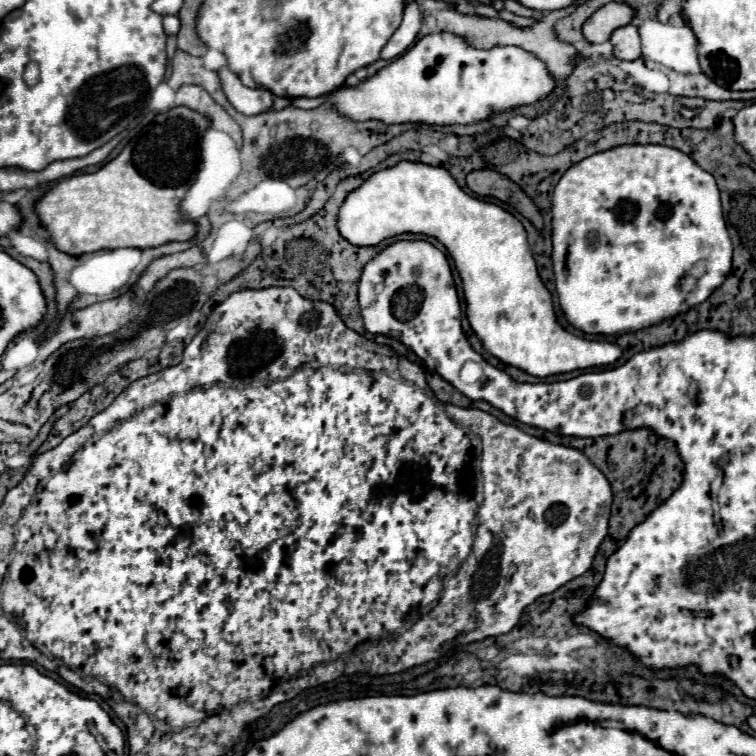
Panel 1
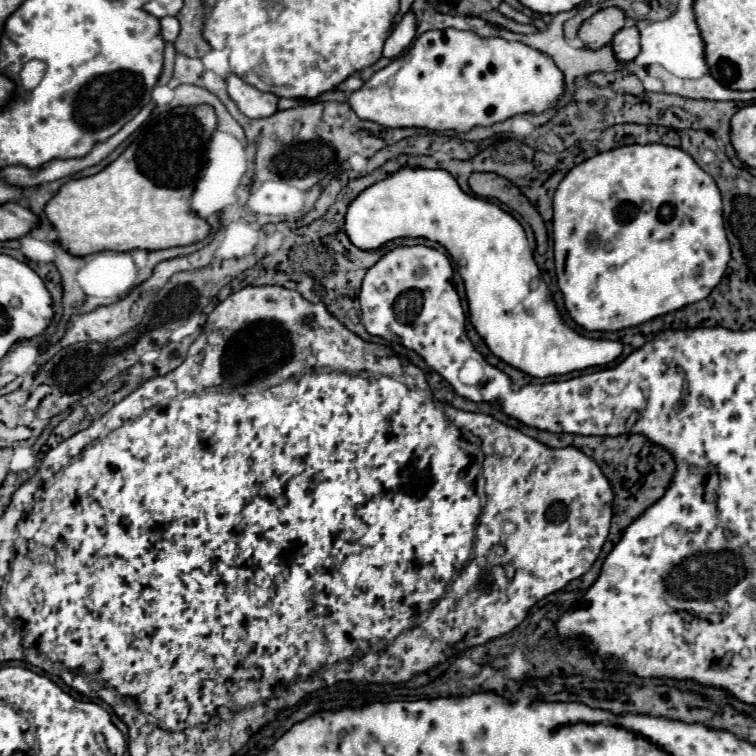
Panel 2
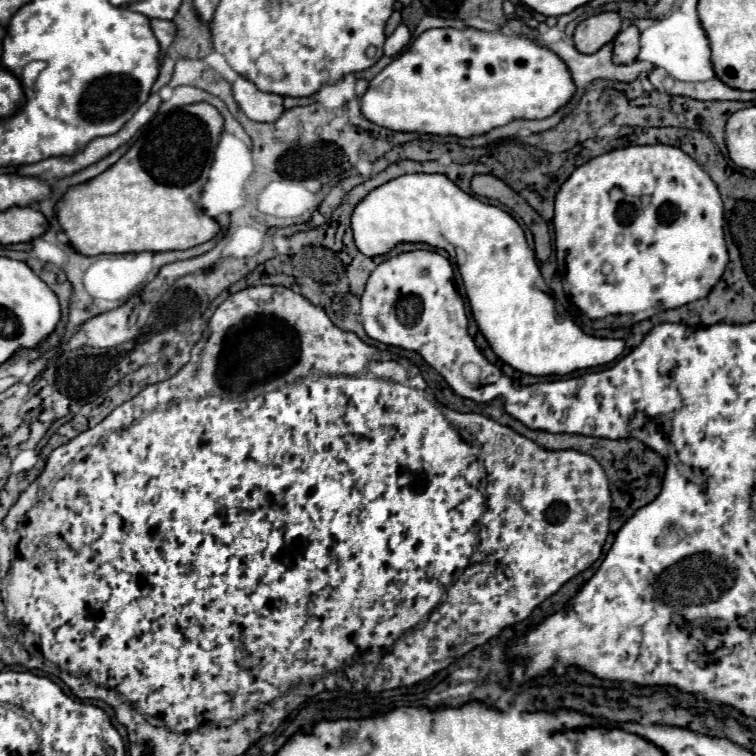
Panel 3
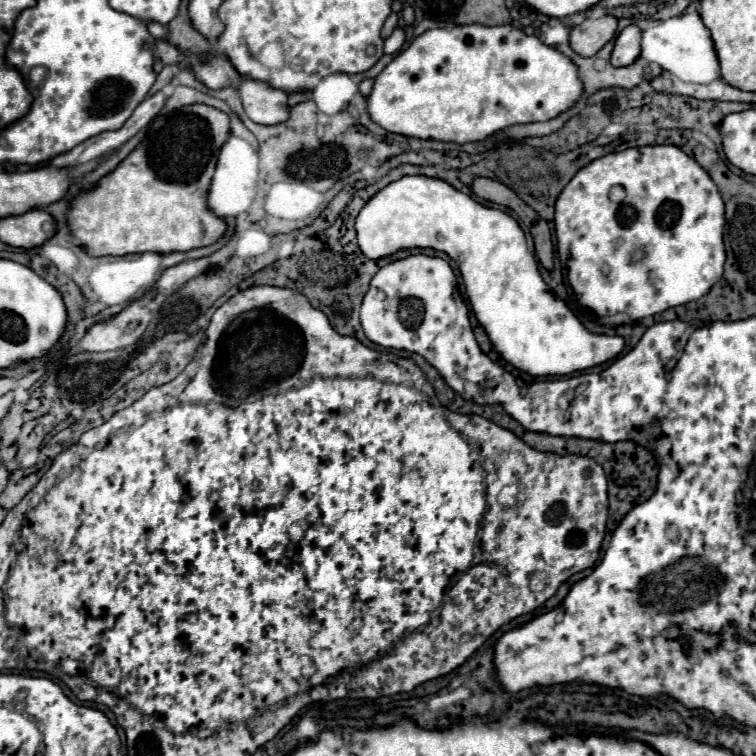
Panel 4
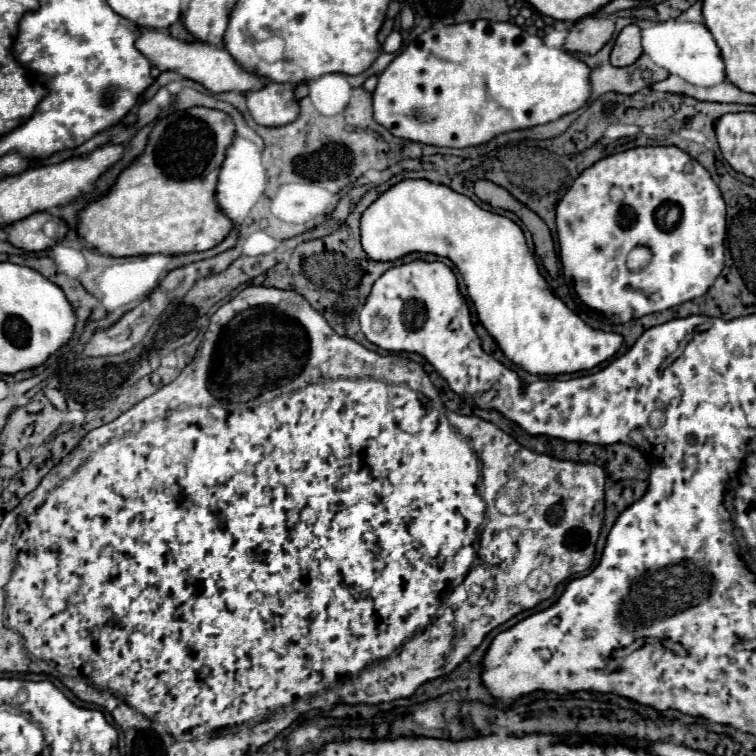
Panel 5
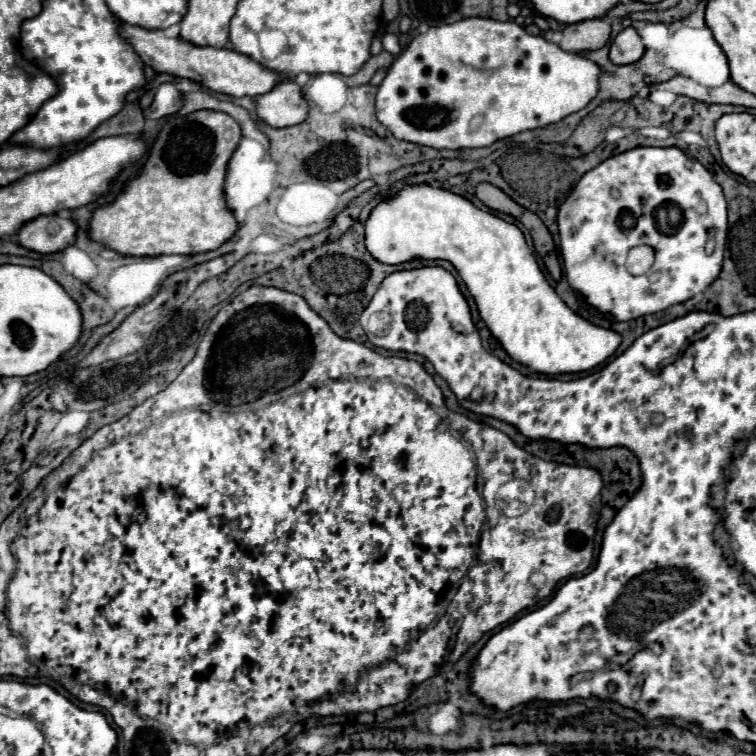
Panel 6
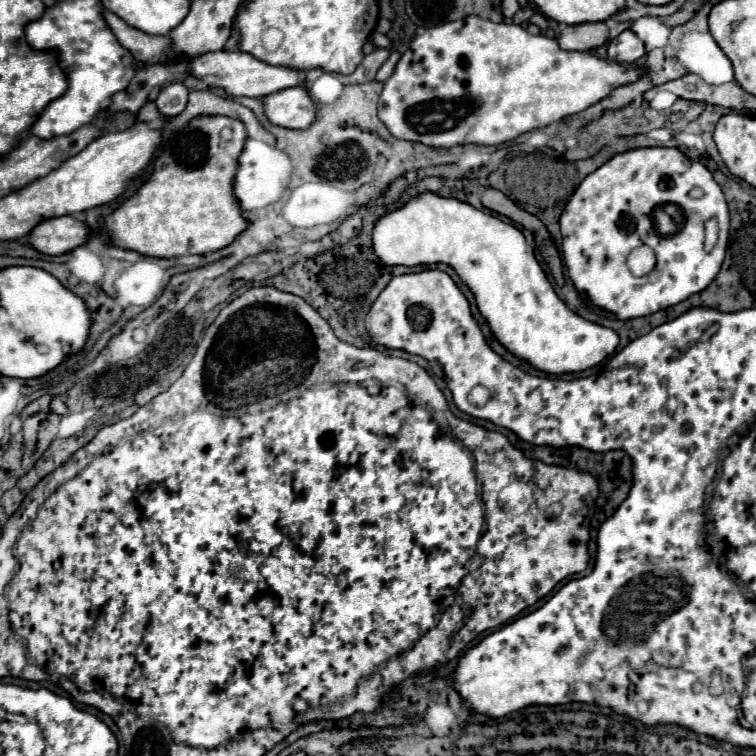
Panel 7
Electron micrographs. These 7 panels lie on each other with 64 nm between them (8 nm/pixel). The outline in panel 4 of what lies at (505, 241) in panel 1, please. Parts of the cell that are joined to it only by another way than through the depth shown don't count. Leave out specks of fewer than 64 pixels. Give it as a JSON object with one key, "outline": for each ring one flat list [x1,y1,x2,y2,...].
{"outline":[[402,176,390,182,358,212,356,234,360,250,372,260,414,246,446,252,458,262,470,306,492,346,522,372,564,376,614,360,624,348,620,336,588,332,562,300,544,290,538,262,512,216,482,206,440,178]]}

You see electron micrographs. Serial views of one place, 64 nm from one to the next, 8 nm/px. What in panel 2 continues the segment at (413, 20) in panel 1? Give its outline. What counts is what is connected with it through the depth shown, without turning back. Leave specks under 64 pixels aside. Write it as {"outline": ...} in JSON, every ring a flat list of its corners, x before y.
{"outline":[[410,10,402,16,400,24,394,28,390,38,384,44,384,56,386,58,396,58,400,56,414,40,416,36,416,14]]}

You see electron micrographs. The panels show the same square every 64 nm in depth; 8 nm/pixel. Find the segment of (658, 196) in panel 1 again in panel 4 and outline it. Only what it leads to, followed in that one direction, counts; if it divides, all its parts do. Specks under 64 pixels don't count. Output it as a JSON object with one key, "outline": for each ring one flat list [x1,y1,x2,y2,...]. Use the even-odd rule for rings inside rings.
{"outline":[[642,146,612,152,580,168,560,192,554,218,558,258,580,306,590,308,598,316,624,312,630,320,642,320,702,298,716,280,720,280,726,262,722,240,724,215,724,201,716,184,706,170,678,146],[614,186,624,190,620,202,610,198],[636,250,644,252,644,258,638,262,632,260]]}

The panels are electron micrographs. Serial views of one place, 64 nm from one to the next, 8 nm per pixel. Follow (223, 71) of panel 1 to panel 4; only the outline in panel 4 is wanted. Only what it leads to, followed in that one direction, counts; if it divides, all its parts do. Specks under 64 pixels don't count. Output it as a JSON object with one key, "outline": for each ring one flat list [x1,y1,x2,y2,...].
{"outline":[[244,78,238,84,238,96,242,100,242,106,250,120,258,124,280,124,288,118,288,94,282,90,274,90,264,82,256,82,250,78]]}

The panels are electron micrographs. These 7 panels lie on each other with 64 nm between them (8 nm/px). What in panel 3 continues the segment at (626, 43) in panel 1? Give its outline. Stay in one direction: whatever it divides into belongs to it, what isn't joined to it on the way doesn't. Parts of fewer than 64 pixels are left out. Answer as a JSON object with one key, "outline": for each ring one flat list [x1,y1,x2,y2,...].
{"outline":[[628,26,614,38,614,62,616,64,630,64,636,60,640,50,640,32,636,26]]}

